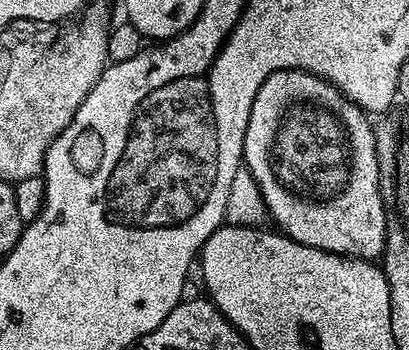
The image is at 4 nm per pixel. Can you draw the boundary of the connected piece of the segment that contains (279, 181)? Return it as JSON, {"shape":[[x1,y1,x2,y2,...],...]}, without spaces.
{"shape":[[279,70,264,81,262,88,258,88,258,96,254,96,254,104,250,108,250,120,244,137,243,165,252,173,260,189,260,198,264,202,264,209,269,219,277,222,279,233,292,238,298,244,306,244,310,248,325,250,331,254,344,254,348,258,366,258,376,260,383,255,384,242,388,238,390,223,388,214,384,211,384,198,380,195,380,157,376,151,376,131,369,115,355,106,337,86,322,80,316,74,305,70]]}

